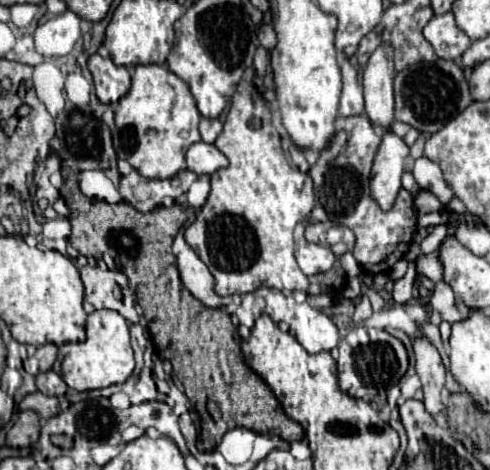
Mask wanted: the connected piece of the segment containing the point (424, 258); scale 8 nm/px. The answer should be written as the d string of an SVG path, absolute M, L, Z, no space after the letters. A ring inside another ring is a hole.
M438 249L428 253L428 255L418 255L416 259L416 277L426 277L434 283L438 283L444 275L444 267L438 257Z

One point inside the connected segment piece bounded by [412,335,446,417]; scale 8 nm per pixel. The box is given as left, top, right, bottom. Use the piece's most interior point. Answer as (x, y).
(429, 367)

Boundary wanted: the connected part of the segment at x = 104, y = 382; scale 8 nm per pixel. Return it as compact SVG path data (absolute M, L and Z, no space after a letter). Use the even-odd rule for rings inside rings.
M100 309L90 313L86 319L86 341L78 345L62 345L58 357L64 357L62 379L68 387L76 391L102 389L114 383L124 383L134 371L134 353L130 347L128 321L112 309Z

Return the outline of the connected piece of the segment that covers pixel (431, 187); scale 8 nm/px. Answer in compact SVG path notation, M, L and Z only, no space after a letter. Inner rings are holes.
M418 157L414 161L412 175L422 189L438 195L438 199L442 199L442 205L448 207L448 201L454 197L454 191L446 185L440 167L434 161L430 161L428 157Z

